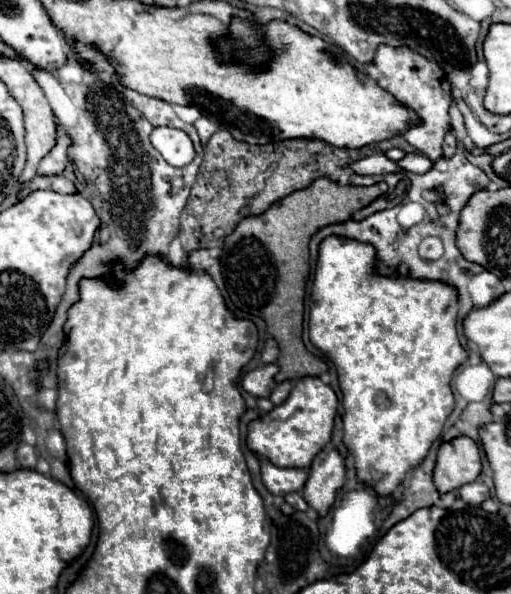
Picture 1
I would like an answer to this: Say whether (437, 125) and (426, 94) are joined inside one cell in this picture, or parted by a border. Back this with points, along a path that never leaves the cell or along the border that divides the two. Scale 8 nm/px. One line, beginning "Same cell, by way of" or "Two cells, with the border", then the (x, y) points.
Same cell, by way of (433, 110)

